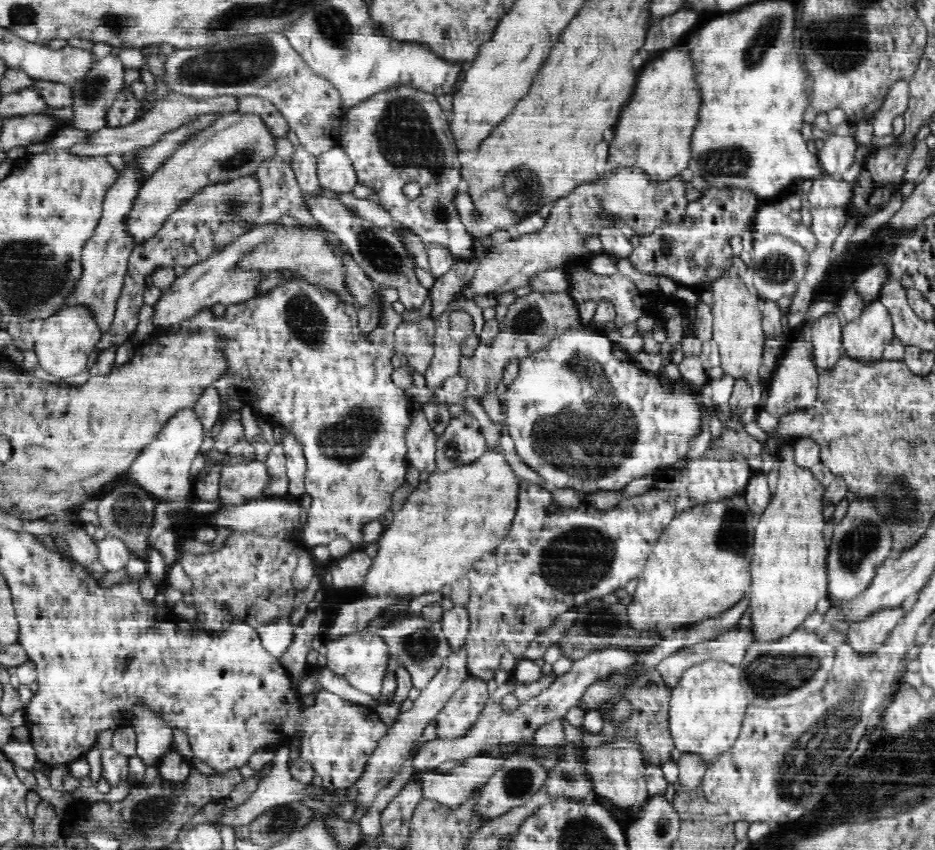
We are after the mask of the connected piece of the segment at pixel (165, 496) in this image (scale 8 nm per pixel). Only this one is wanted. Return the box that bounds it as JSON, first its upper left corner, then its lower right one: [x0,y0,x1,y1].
[126,406,204,501]

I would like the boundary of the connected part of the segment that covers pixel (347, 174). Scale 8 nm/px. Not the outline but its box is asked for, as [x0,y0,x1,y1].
[317,147,356,194]

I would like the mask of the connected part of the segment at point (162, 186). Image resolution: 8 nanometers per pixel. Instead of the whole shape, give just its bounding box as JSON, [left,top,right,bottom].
[128,111,279,243]

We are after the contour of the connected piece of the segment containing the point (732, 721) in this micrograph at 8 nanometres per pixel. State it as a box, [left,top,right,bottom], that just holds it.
[669,658,749,762]

